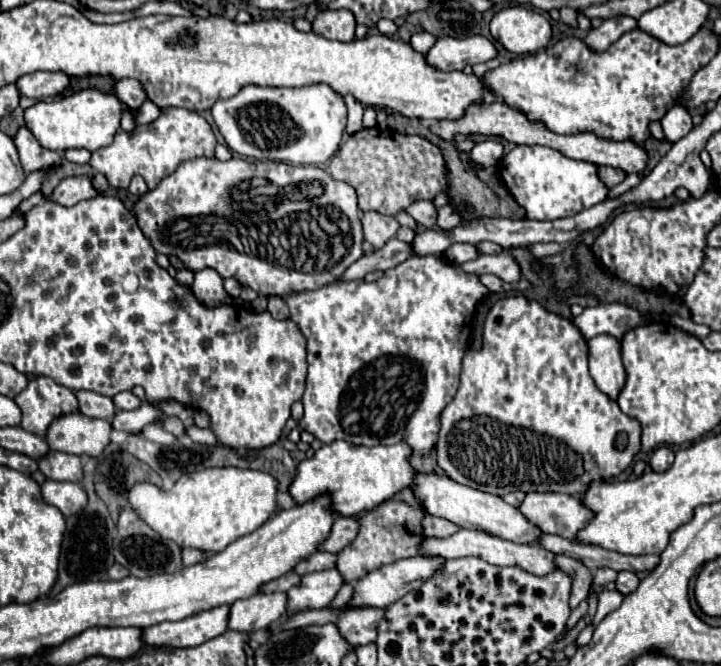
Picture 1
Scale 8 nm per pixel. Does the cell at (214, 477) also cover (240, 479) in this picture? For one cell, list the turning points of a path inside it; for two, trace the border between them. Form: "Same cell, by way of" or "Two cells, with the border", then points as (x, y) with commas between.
Same cell, by way of (227, 476)

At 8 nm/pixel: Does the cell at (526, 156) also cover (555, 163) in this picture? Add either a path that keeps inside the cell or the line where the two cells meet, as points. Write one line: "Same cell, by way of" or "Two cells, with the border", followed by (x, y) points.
Same cell, by way of (541, 165)

